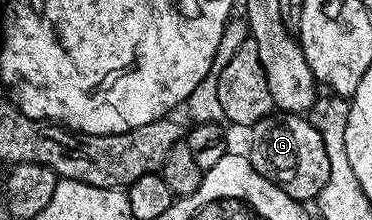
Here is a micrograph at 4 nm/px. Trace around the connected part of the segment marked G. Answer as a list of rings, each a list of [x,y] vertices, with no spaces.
[[[279,114],[279,119],[259,119],[252,128],[248,158],[250,163],[268,181],[283,187],[288,197],[299,201],[313,200],[328,181],[328,149],[324,149],[324,137],[311,125],[309,118],[301,114]]]

